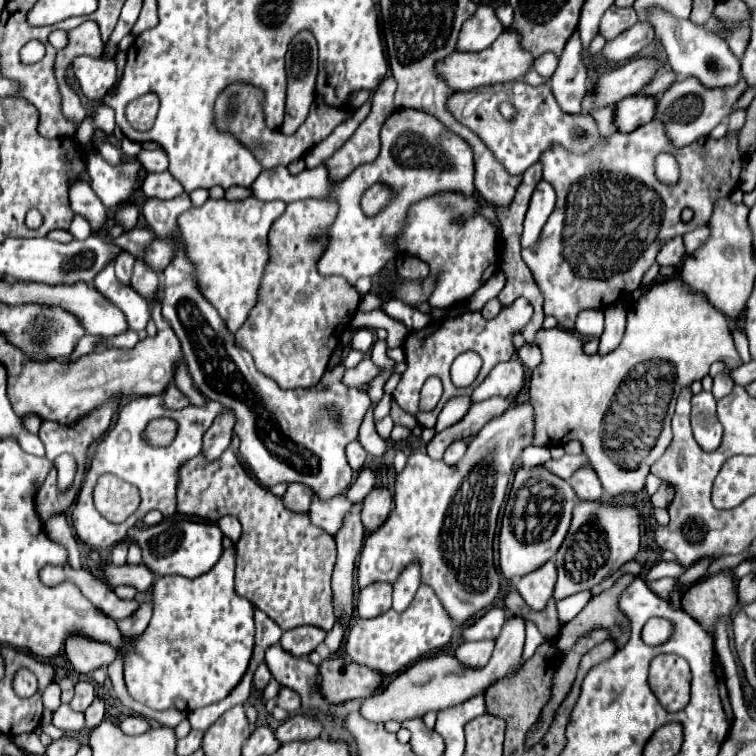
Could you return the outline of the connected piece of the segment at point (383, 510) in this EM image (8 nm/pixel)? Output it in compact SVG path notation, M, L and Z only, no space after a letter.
M373 488L363 504L363 512L361 512L361 520L367 532L375 532L381 524L385 524L385 520L389 518L393 506L393 496L387 488Z

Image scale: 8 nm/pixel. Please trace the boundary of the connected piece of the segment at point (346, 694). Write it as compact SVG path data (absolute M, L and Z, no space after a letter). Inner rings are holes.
M327 658L321 662L321 692L329 704L367 698L377 692L383 678L385 674L345 658Z

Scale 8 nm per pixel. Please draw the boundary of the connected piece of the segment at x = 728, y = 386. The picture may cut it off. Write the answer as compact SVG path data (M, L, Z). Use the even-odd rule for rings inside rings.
M721 372L721 374L717 374L715 378L713 378L713 396L719 400L719 398L723 398L723 396L727 396L731 390L733 390L733 380L729 380L729 372Z

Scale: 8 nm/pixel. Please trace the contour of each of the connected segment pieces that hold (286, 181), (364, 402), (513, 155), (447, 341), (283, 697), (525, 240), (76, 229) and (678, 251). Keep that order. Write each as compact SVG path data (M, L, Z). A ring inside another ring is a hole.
M397 110L381 128L381 154L377 160L359 166L343 182L331 184L327 180L325 166L303 170L297 176L289 174L285 166L277 166L273 170L263 170L251 188L259 200L293 202L323 196L335 198L339 204L339 214L329 230L329 248L319 260L319 272L325 276L343 276L351 286L355 286L361 276L379 274L383 266L397 256L393 250L393 236L401 232L411 204L439 192L461 192L471 196L475 192L473 172L473 152L459 136L447 132L433 116L413 110ZM377 182L395 192L393 200L379 214L361 216L361 196Z
M183 250L177 252L177 256L169 264L169 268L163 272L161 304L163 304L163 318L171 324L173 332L177 334L177 338L181 342L183 360L187 364L189 376L191 376L193 384L197 386L197 390L207 400L217 400L235 412L235 416L237 416L235 432L241 440L239 452L245 458L245 462L249 464L255 478L261 482L261 486L271 488L281 482L287 482L287 484L301 482L301 484L307 484L309 488L313 488L315 492L319 492L323 498L343 494L353 480L353 470L349 468L349 462L345 458L345 446L357 438L361 420L371 406L371 400L365 392L361 392L359 388L347 388L341 382L345 366L341 364L333 372L325 372L325 376L317 388L297 388L297 390L283 392L273 380L269 380L267 376L257 372L251 354L235 344L235 336L227 330L225 322L217 314L217 310L201 296L201 292L197 290L197 284L193 280L193 264L187 260ZM327 404L335 406L339 424L333 422L331 414L325 410Z
M521 80L517 84L493 84L493 88L477 88L477 92L453 92L453 96L447 100L449 112L453 112L453 118L467 126L471 132L475 132L489 150L493 150L493 156L501 160L503 168L511 174L523 174L531 164L535 164L549 146L561 144L569 152L585 154L589 152L599 140L597 124L589 114L565 114L549 84L541 86L529 86ZM501 102L513 102L517 108L515 120L505 120L499 114Z
M517 298L511 306L505 306L497 318L493 320L485 320L481 316L481 312L463 312L455 318L445 318L445 320L437 320L433 324L427 324L425 328L421 328L419 332L409 332L409 336L403 340L403 352L405 352L405 362L407 362L407 370L401 374L401 380L397 384L397 388L393 390L393 398L395 402L409 414L413 414L417 418L417 422L421 426L427 426L427 428L433 428L435 426L435 420L443 408L443 404L453 398L453 396L469 396L483 380L485 376L493 370L493 366L497 366L499 362L507 362L513 354L515 354L515 346L511 342L511 336L515 332L521 332L521 328L531 320L533 316L533 306L525 300L525 298ZM467 350L473 350L481 356L483 360L483 368L477 376L477 380L467 386L467 388L455 388L453 382L449 380L449 368L453 364L453 360L467 352ZM429 376L437 376L441 378L443 382L443 396L439 400L439 404L431 410L431 412L421 412L419 410L420 391L423 387L423 382L429 378Z
M283 686L279 690L279 694L277 694L277 706L293 714L293 712L297 712L301 708L301 696L297 692L293 692L293 690Z
M541 180L531 196L527 216L525 216L525 230L521 236L523 248L529 248L537 242L541 228L545 226L553 208L555 208L555 190L549 182Z
M75 216L75 218L73 218L73 222L71 222L69 232L71 232L75 238L85 238L85 236L89 236L89 234L91 234L91 228L89 228L89 222L87 222L85 218Z
M675 236L673 240L667 240L663 246L661 246L661 252L657 254L657 262L661 266L677 266L685 256L685 246L683 246L683 240L679 236Z

